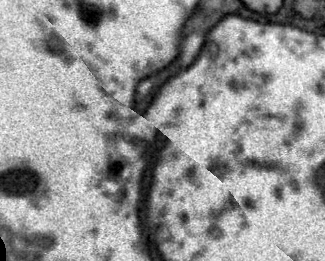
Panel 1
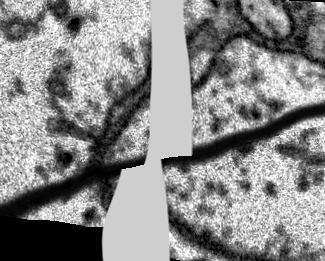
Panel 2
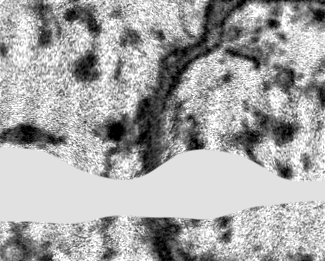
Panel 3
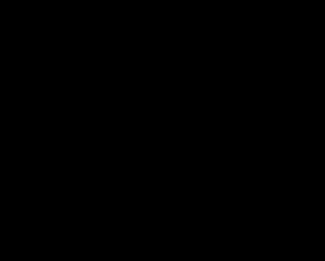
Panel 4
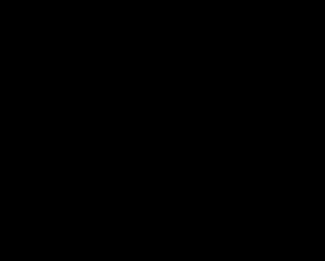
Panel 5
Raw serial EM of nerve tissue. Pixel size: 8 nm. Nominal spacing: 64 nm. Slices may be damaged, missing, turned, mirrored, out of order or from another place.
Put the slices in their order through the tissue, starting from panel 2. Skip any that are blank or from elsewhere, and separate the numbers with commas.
2, 1, 3

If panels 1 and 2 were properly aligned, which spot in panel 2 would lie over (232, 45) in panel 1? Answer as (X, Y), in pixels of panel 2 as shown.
(241, 67)

